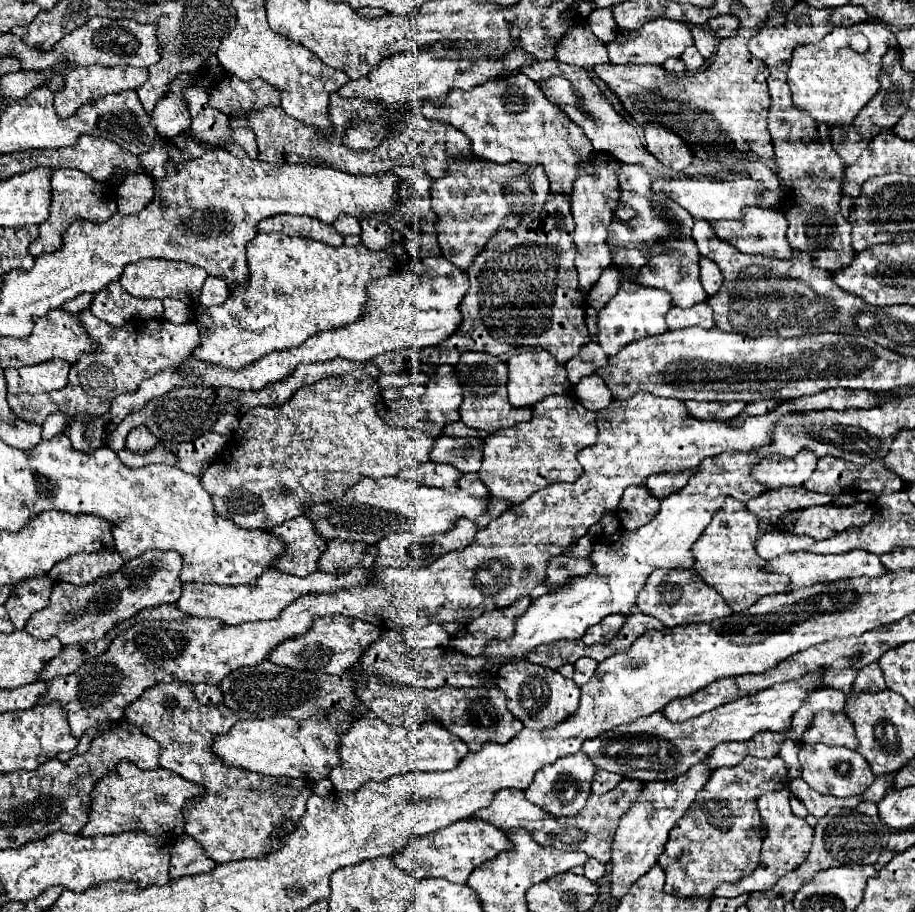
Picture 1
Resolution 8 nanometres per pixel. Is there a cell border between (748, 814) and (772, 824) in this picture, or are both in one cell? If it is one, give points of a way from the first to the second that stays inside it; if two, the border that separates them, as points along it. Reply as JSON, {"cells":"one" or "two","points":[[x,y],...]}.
{"cells":"two","points":[[761,830],[761,819],[760,812],[757,806],[757,800],[761,796],[764,796],[769,792],[778,792],[779,790],[788,789]]}

